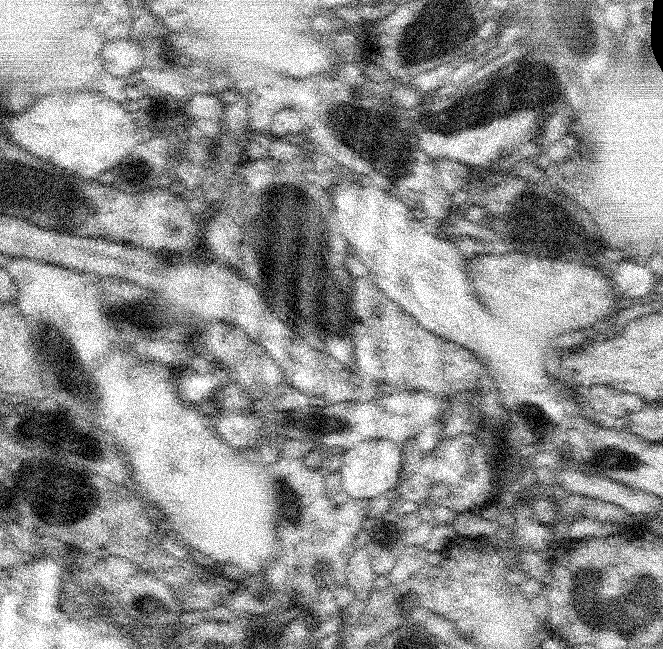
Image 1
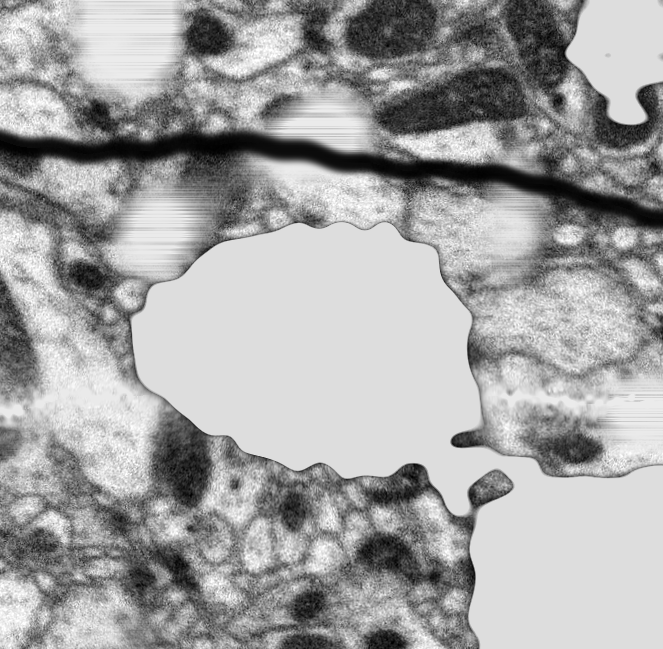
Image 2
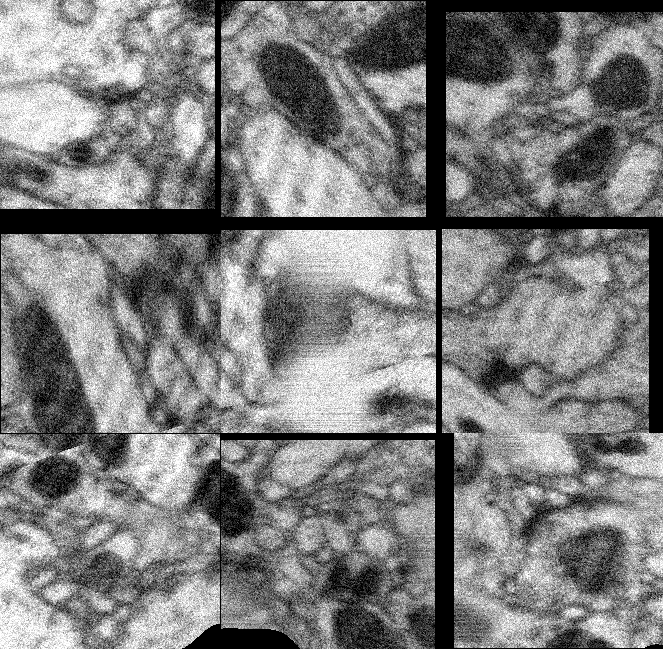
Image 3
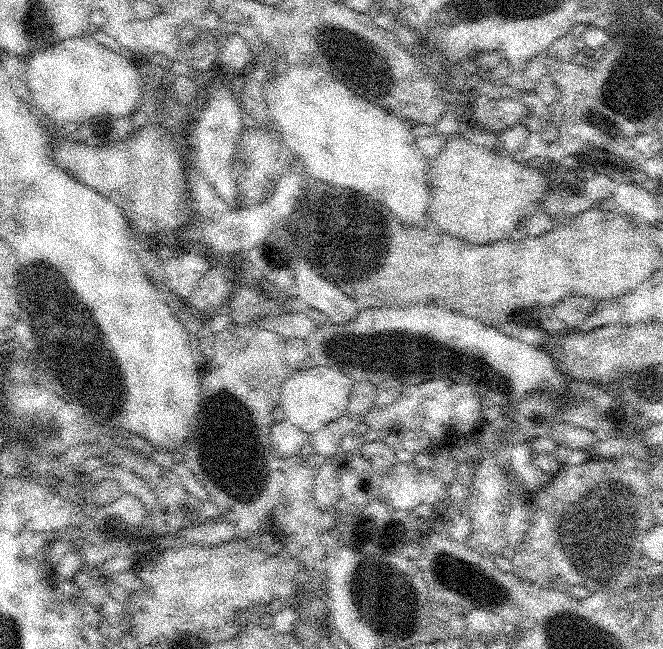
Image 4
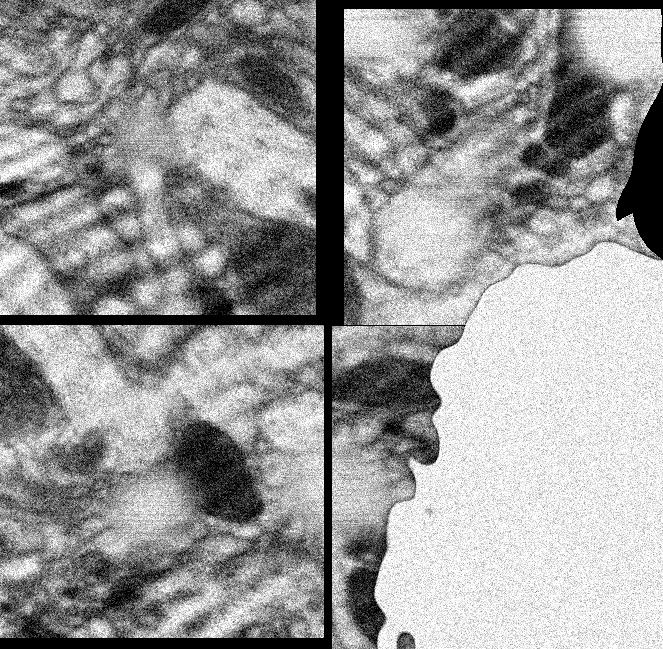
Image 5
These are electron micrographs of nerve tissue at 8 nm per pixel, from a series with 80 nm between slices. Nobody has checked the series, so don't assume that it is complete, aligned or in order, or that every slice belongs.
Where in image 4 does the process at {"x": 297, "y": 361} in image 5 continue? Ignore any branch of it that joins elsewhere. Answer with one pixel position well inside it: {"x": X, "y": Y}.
{"x": 290, "y": 325}

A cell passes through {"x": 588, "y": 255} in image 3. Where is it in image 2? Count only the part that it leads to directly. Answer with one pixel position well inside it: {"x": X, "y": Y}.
{"x": 648, "y": 285}

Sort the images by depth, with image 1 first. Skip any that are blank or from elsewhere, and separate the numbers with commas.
1, 2, 3, 4, 5

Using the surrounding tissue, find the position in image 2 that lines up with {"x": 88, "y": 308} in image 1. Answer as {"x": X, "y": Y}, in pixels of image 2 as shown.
{"x": 25, "y": 258}

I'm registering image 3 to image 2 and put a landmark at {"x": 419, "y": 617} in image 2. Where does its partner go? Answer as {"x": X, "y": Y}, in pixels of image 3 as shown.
{"x": 477, "y": 585}

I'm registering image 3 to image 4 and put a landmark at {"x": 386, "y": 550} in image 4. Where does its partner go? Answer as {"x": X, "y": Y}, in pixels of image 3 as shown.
{"x": 364, "y": 594}

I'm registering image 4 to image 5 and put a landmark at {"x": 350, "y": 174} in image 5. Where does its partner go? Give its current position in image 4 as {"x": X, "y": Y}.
{"x": 392, "y": 120}

